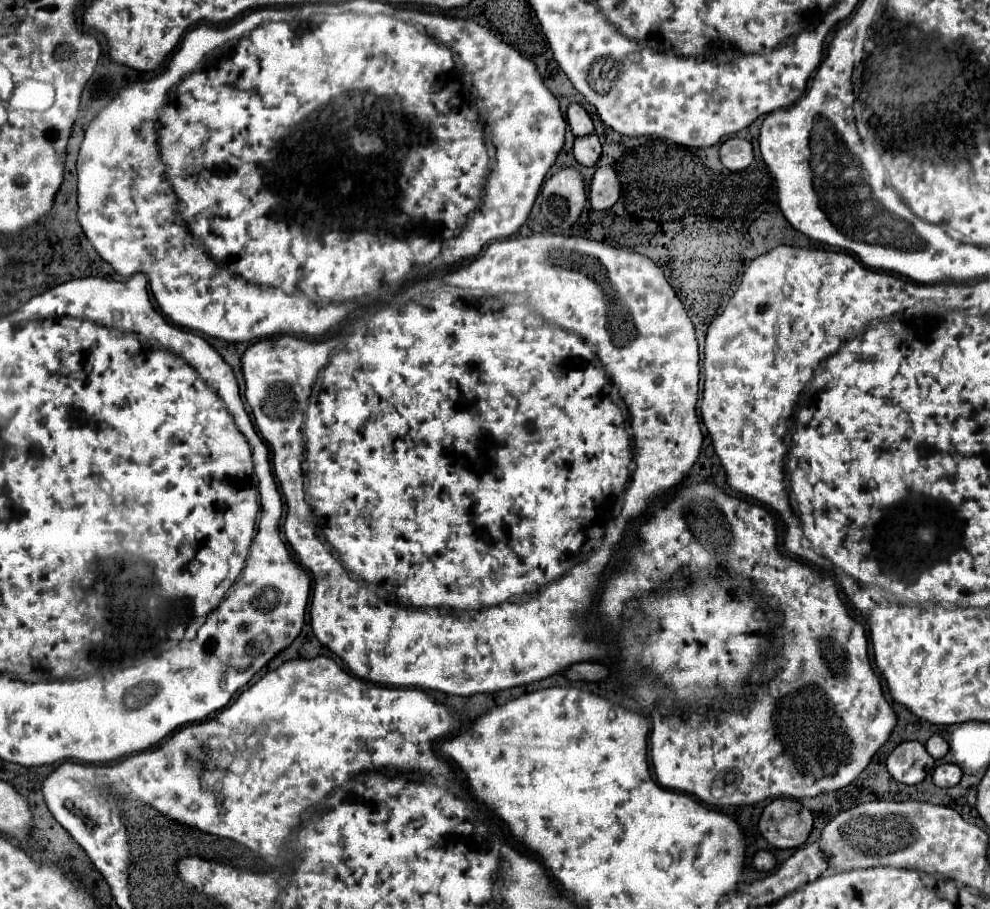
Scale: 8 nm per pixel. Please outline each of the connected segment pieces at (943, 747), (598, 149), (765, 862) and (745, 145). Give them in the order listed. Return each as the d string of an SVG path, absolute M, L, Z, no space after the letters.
M932 735L926 743L926 749L934 759L942 759L948 753L948 743L940 735Z
M596 135L590 137L578 137L574 141L574 157L584 167L594 167L598 163L598 157L602 153L602 145Z
M758 851L752 857L752 865L758 871L772 871L776 867L776 859L774 859L774 855L770 851Z
M726 139L720 145L720 161L726 169L730 171L742 171L752 163L754 155L752 155L752 143L746 139Z

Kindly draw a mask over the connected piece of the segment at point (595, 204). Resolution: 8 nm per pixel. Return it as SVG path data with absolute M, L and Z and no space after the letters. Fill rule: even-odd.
M598 167L590 185L590 205L594 211L606 211L620 199L620 183L612 167Z

